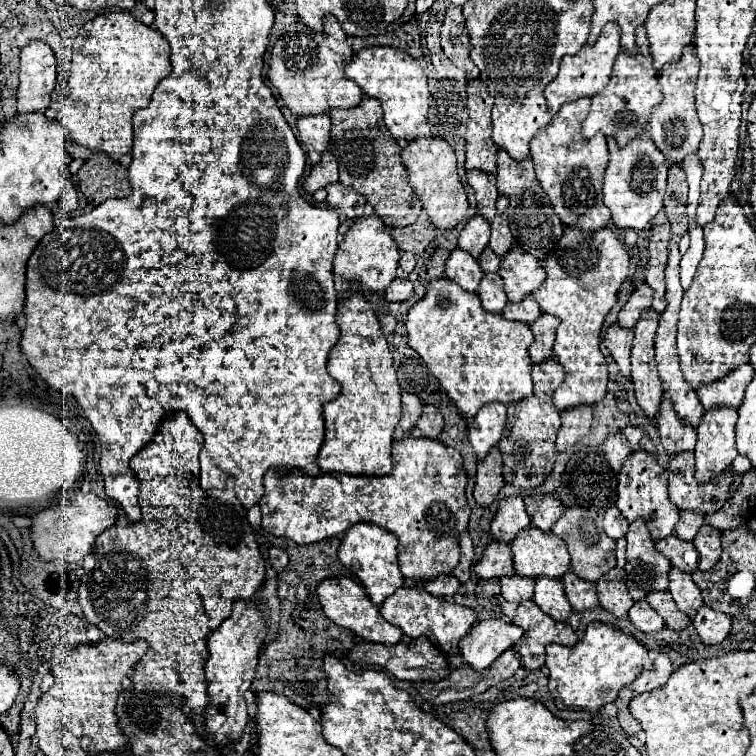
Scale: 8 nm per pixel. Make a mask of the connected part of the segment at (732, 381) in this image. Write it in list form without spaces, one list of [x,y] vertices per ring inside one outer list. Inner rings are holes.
[[[743,364],[739,366],[739,370],[729,372],[719,382],[713,382],[709,386],[699,386],[697,396],[705,408],[715,408],[715,406],[737,408],[741,406],[745,386],[749,384],[749,378],[753,378],[753,374],[755,370],[751,370],[751,364]]]

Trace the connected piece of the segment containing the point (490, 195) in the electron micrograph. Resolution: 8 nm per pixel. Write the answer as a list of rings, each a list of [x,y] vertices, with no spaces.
[[[469,170],[467,172],[467,182],[469,186],[475,190],[475,198],[477,198],[477,212],[485,218],[485,220],[493,220],[495,218],[495,200],[499,196],[497,186],[495,186],[495,174],[487,174],[487,172],[475,172]]]

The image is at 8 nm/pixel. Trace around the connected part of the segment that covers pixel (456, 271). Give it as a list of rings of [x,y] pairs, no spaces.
[[[455,248],[445,262],[445,276],[457,282],[463,290],[475,292],[483,278],[483,270],[477,258],[473,258],[467,250]]]

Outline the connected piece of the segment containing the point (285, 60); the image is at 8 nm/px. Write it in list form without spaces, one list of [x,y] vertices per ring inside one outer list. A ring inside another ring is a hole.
[[[327,14],[323,18],[321,32],[305,26],[303,22],[297,24],[285,24],[291,26],[291,32],[283,30],[275,40],[275,46],[271,50],[271,64],[267,70],[267,78],[279,90],[285,106],[299,116],[329,112],[333,108],[355,108],[361,102],[363,92],[343,72],[345,62],[347,58],[351,58],[353,50],[337,18]],[[297,24],[301,28],[297,28]]]

